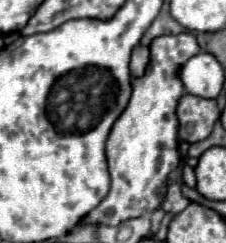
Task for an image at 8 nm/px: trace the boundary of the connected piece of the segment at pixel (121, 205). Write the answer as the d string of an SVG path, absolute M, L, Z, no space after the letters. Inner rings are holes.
M183 32L177 36L161 36L151 42L151 62L141 78L133 80L133 94L129 106L113 124L107 138L107 164L111 188L101 204L81 218L79 226L103 224L117 226L129 218L139 218L153 212L165 198L167 176L179 166L179 140L177 140L177 96L183 94L183 84L177 78L177 66L185 64L201 48L193 34Z

